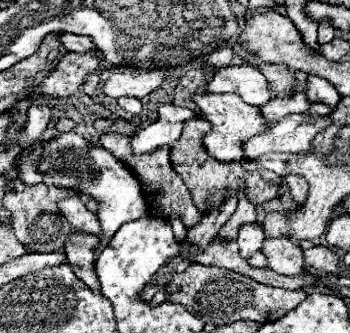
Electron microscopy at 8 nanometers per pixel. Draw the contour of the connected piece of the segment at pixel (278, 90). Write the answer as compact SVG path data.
M272 63L270 69L260 69L270 81L270 91L274 97L278 95L294 95L296 93L296 77L294 71L290 71L290 67L282 65L282 63Z

